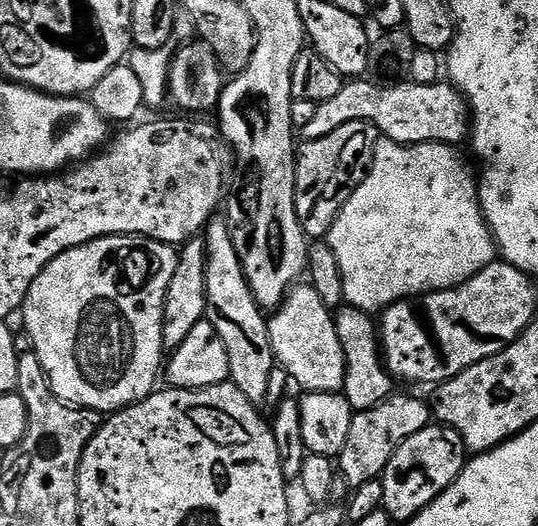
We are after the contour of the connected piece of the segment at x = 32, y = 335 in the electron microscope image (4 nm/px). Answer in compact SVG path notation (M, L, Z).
M112 235L111 237L103 237L102 239L96 239L91 241L87 245L79 245L75 249L71 249L67 253L63 253L59 257L55 257L55 261L51 261L51 265L47 265L47 269L43 269L43 273L39 273L39 277L35 277L35 281L31 285L31 289L27 293L25 298L25 306L23 308L23 316L25 315L25 327L23 327L24 334L28 335L31 342L33 342L33 348L35 353L39 357L41 367L45 371L45 375L49 378L49 387L55 393L55 397L59 397L65 403L70 403L72 407L84 407L90 411L96 411L98 413L112 413L121 410L122 407L129 407L133 403L139 402L141 399L147 398L152 395L155 388L158 386L157 374L162 374L163 371L163 348L161 342L163 341L163 317L165 316L165 298L167 297L167 289L171 285L171 277L175 277L175 265L179 258L179 251L176 246L168 243L160 243L154 239L148 239L142 235Z

